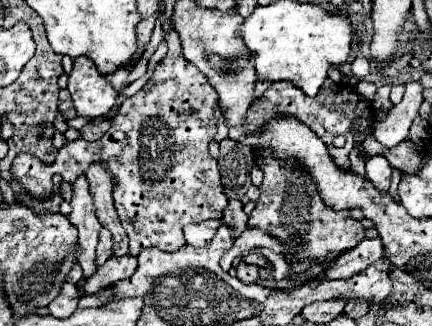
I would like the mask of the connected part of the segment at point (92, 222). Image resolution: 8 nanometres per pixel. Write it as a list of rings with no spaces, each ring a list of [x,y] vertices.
[[[77,177],[71,191],[71,215],[69,221],[79,229],[79,245],[83,253],[79,255],[79,265],[83,267],[83,275],[91,275],[95,267],[95,247],[99,243],[101,221],[93,213],[93,195],[89,193],[87,177]]]

